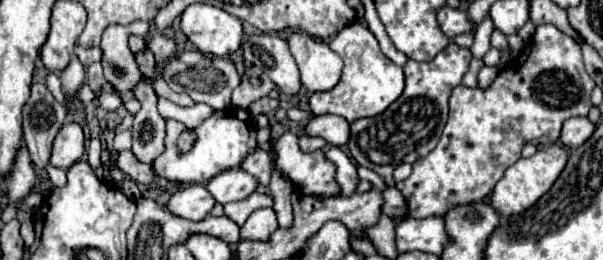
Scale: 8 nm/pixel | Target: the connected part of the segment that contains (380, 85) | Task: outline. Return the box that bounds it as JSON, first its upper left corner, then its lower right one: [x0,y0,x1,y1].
[310,20,404,122]

